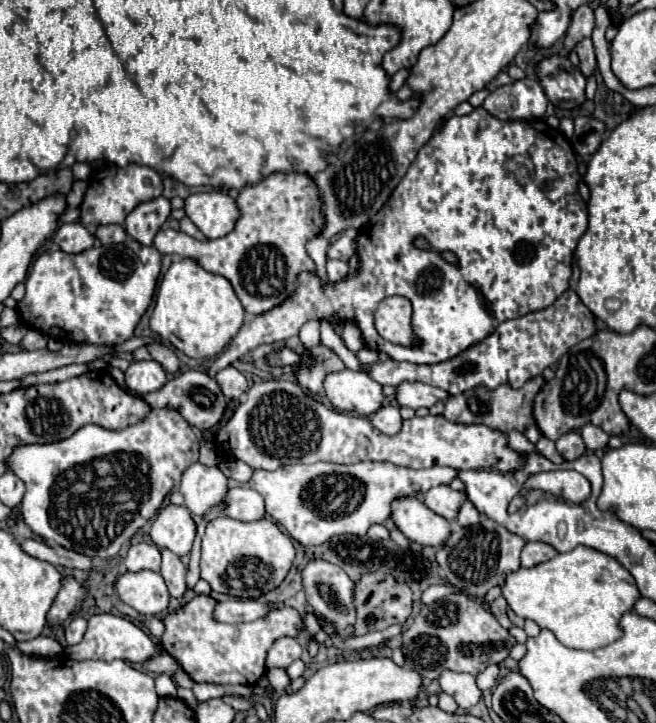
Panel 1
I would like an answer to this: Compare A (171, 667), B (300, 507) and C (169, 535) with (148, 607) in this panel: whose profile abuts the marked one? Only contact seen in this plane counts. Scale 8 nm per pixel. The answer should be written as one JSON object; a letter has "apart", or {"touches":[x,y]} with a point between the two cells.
{"A":"apart","B":"apart","C":"apart"}

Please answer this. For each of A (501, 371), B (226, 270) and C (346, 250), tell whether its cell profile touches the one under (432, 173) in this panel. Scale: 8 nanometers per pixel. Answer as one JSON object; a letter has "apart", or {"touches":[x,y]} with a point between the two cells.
{"A":{"touches":[484,338]},"B":{"touches":[287,297]},"C":{"touches":[354,242]}}

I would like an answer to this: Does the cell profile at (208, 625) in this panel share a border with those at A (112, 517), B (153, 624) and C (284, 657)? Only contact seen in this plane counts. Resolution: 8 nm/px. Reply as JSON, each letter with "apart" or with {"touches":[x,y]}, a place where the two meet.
{"A":"apart","B":{"touches":[164,629]},"C":{"touches":[273,643]}}

